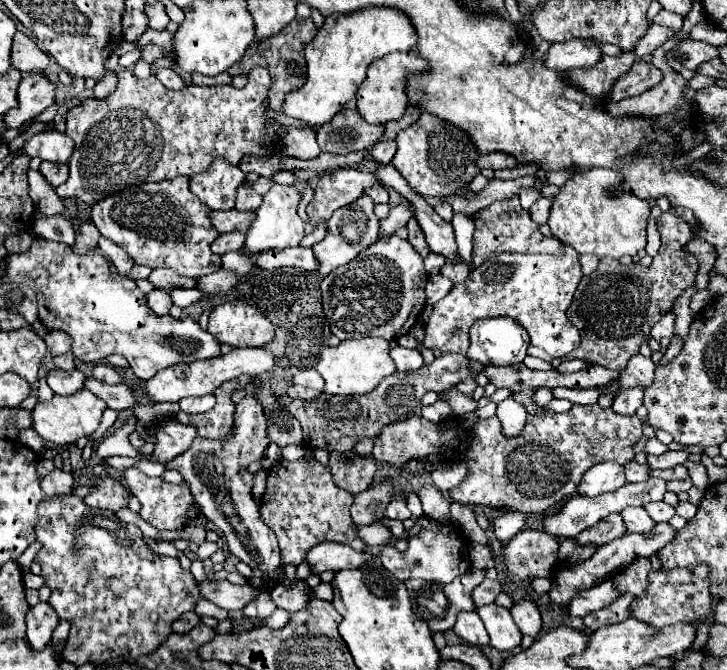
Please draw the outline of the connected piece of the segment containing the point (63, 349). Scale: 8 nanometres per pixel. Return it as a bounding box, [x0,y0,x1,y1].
[44,331,70,357]

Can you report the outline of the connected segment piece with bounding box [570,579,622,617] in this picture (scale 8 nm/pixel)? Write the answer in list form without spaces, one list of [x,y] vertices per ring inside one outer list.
[[[606,579],[602,583],[598,583],[596,587],[592,589],[586,589],[582,593],[578,593],[574,599],[572,599],[572,609],[570,613],[572,615],[578,615],[578,617],[584,617],[592,611],[598,611],[602,607],[608,607],[608,603],[614,603],[622,593],[616,591],[616,583],[612,579]]]

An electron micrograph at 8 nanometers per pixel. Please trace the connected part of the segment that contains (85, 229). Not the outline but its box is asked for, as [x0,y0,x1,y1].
[72,219,100,255]

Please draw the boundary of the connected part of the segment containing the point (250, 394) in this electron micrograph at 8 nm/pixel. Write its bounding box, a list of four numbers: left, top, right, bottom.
[166,383,280,571]

